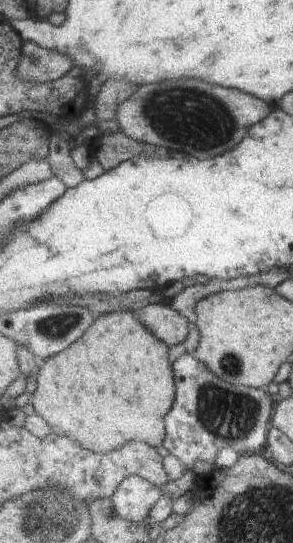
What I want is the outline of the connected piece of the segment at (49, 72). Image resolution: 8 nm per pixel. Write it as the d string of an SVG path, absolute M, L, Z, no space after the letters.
M33 41L22 44L21 62L17 66L17 76L34 83L50 83L67 75L73 68L73 60L57 50L41 48Z

